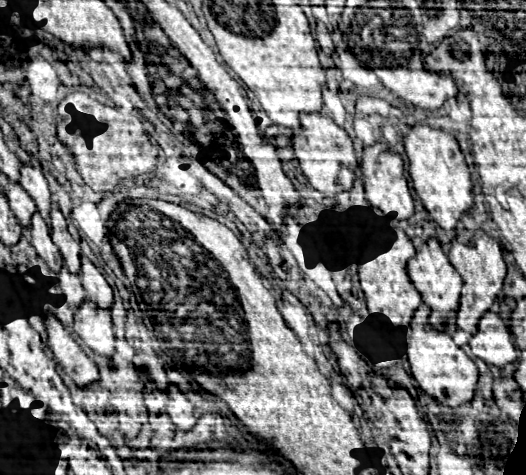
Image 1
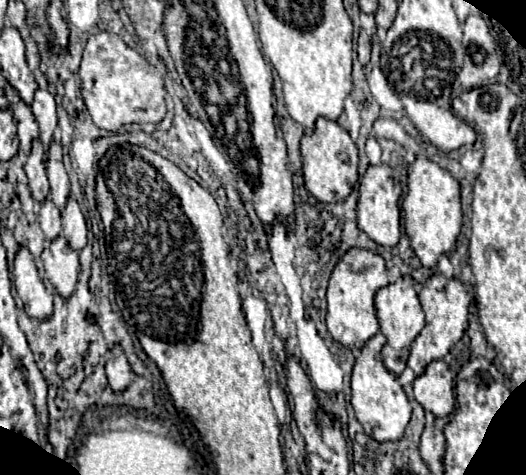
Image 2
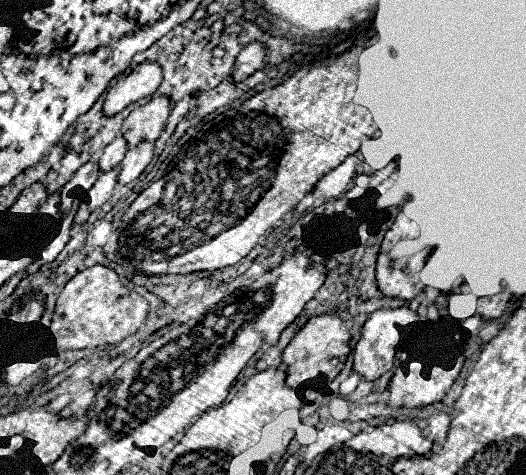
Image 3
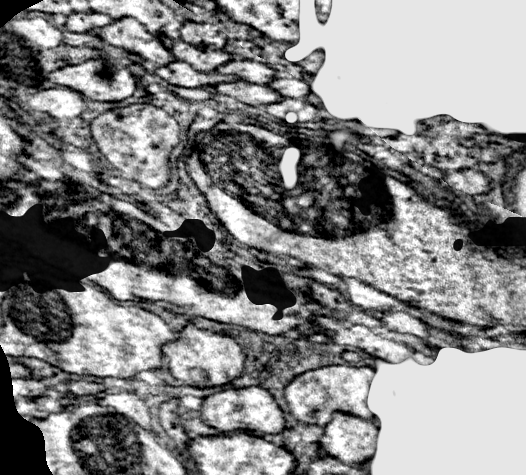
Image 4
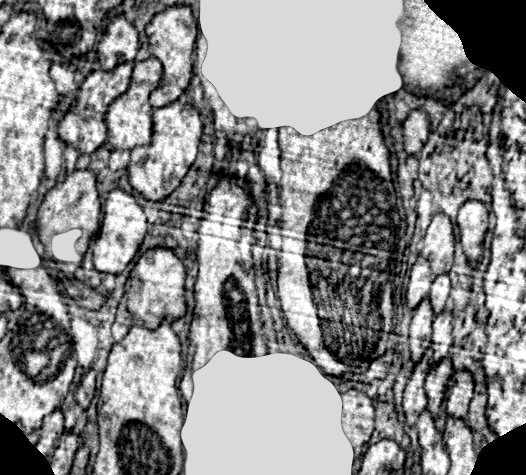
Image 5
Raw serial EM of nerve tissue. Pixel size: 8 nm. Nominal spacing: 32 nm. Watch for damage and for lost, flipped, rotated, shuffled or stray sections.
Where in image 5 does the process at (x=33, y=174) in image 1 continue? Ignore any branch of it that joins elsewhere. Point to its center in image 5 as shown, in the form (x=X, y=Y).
(x=414, y=402)

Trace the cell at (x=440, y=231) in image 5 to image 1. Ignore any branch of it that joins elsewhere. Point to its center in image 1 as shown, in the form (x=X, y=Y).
(x=93, y=323)

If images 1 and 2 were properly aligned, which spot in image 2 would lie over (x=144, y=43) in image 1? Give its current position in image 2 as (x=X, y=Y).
(x=190, y=3)

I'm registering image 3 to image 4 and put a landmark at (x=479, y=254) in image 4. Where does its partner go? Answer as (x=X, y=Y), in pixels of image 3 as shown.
(x=350, y=59)

